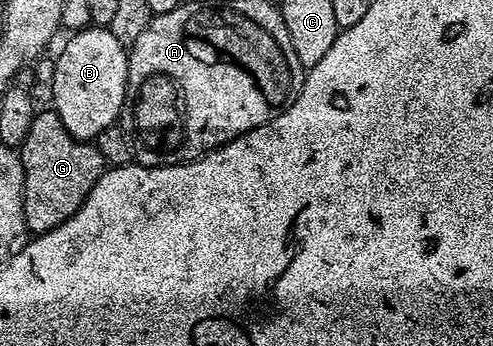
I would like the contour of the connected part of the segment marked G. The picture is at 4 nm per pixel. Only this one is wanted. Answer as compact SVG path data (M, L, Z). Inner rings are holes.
M44 110L40 118L36 118L36 126L32 126L32 134L28 134L28 142L20 149L22 173L26 189L24 190L24 214L27 225L34 228L49 228L51 224L63 220L78 205L86 191L96 182L96 178L108 167L106 155L97 139L85 140L74 136L57 111Z

